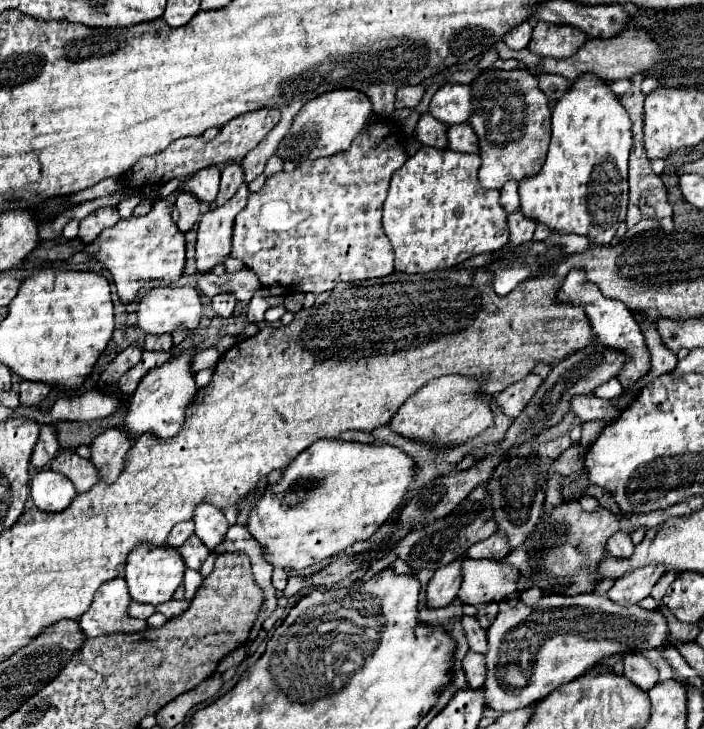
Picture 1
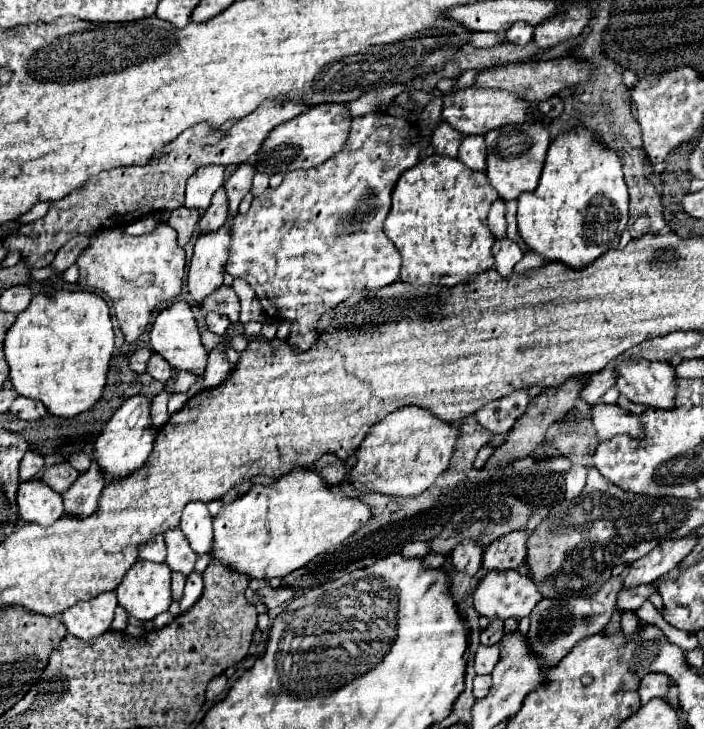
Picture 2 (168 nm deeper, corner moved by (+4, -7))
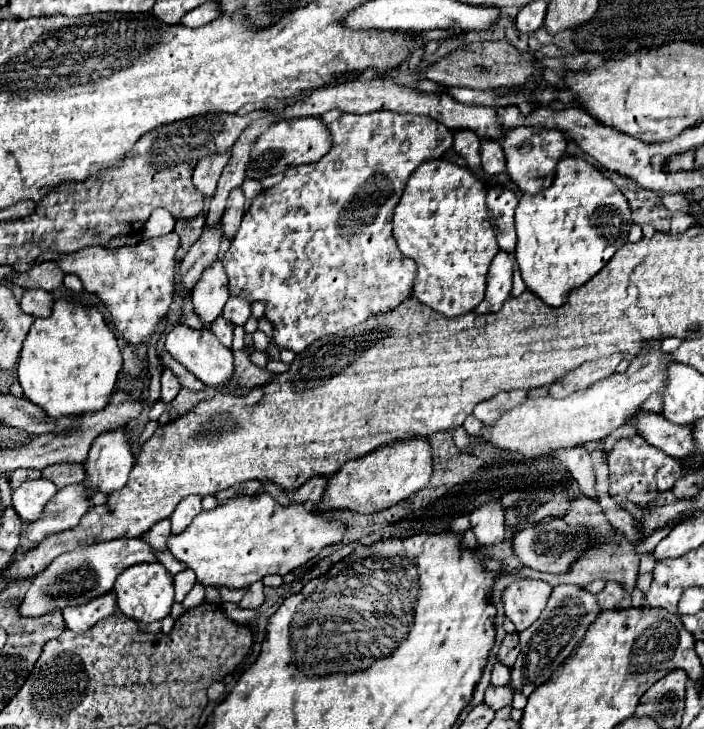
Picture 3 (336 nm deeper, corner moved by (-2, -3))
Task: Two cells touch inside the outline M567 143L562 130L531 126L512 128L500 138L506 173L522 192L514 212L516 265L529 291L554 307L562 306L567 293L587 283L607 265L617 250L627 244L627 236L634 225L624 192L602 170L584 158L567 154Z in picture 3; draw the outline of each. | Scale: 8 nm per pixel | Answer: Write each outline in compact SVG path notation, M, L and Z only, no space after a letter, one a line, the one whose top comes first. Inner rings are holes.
M517 127L504 133L500 138L500 145L503 148L504 161L506 161L506 173L522 195L539 194L551 186L556 165L559 159L567 154L567 143L567 137L562 130L544 127Z
M569 154L559 159L551 186L539 194L519 195L519 202L514 212L514 223L517 239L514 252L522 279L529 291L554 307L562 306L566 301L567 293L587 283L607 265L617 250L627 244L627 236L634 225L624 192L609 180L602 170L590 165L590 162L584 158Z

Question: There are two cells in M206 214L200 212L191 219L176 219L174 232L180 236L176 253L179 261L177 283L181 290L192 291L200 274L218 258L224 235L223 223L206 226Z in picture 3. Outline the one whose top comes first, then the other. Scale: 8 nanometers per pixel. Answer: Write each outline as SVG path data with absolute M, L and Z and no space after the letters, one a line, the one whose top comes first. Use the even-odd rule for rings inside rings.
M200 212L191 219L176 219L174 232L180 236L180 245L176 253L177 261L183 260L191 245L199 239L205 227L206 214Z
M221 221L214 226L205 225L199 239L191 245L183 260L179 261L177 283L181 290L192 291L203 270L218 258L223 235Z

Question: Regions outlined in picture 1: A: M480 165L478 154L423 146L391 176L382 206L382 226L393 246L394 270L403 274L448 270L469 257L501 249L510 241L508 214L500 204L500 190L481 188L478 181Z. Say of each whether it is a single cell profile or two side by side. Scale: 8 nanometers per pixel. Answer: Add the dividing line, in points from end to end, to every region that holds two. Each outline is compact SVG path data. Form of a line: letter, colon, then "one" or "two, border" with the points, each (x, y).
A: one

